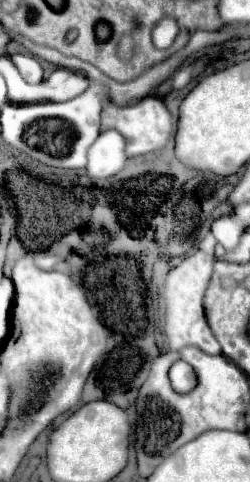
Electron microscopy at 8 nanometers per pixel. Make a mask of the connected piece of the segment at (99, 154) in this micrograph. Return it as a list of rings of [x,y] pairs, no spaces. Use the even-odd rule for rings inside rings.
[[[103,132],[89,148],[87,176],[109,178],[125,168],[125,138],[119,132]]]

